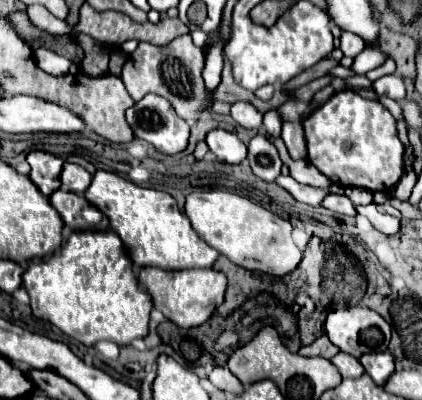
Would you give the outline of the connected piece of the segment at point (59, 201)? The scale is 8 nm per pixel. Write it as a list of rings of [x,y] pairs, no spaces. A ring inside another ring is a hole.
[[[57,190],[53,192],[53,196],[49,198],[53,208],[61,214],[63,222],[73,228],[73,230],[107,230],[109,228],[109,220],[103,216],[99,224],[91,226],[83,220],[81,216],[81,210],[85,206],[89,206],[89,202],[81,196],[81,194],[73,194],[73,192],[63,192],[63,190]]]

